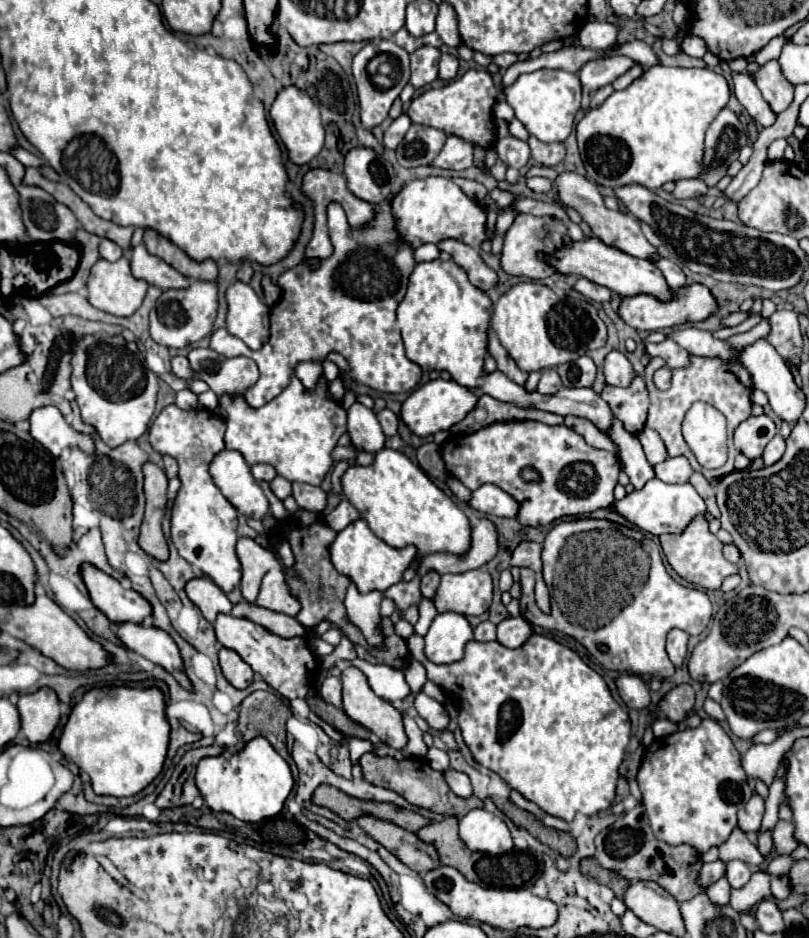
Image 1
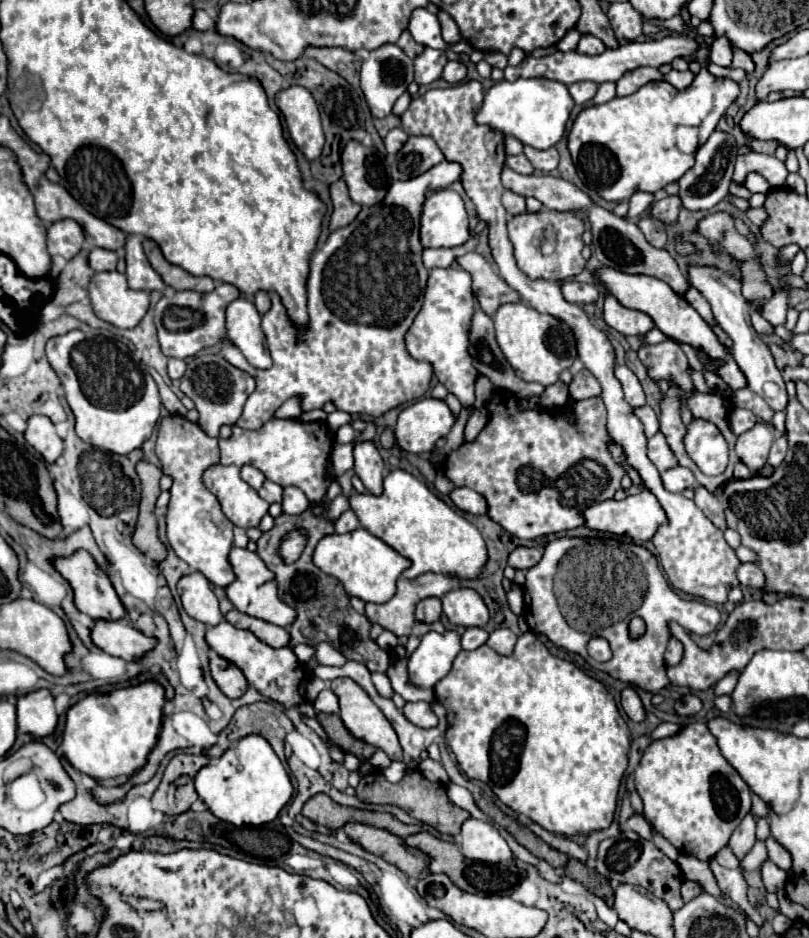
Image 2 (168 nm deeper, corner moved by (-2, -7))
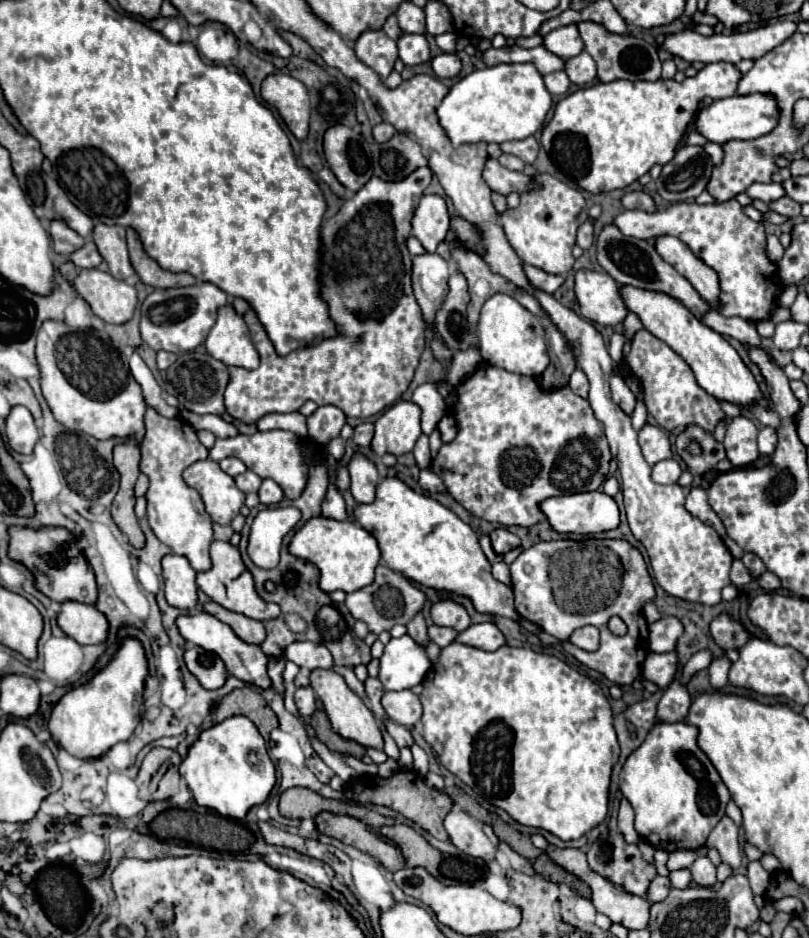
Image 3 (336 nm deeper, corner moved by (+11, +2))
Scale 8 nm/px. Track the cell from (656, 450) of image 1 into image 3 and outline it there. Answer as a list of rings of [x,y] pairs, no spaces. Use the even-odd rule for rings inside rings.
[[[646,423],[638,431],[638,441],[640,441],[642,455],[648,461],[648,465],[656,465],[658,461],[664,461],[664,459],[670,459],[672,457],[670,439],[664,433],[664,429],[660,429],[658,425]]]

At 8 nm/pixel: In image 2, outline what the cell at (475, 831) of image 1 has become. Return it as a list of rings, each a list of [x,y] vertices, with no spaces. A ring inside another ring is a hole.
[[[469,818],[461,826],[461,854],[469,860],[499,864],[511,860],[511,850],[495,826]]]

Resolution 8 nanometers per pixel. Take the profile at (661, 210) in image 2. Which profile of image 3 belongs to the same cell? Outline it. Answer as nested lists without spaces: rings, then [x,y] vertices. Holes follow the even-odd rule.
[[[646,191],[626,193],[622,197],[622,205],[624,205],[624,209],[642,209],[642,211],[648,211],[648,213],[656,211],[656,203]]]

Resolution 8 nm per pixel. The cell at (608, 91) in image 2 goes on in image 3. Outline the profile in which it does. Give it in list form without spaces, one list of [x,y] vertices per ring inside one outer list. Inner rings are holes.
[[[586,51],[568,59],[564,71],[568,73],[570,81],[576,85],[590,85],[596,81],[596,63]]]

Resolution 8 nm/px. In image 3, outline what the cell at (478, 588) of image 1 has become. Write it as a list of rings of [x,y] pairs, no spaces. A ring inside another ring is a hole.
[[[440,599],[432,605],[432,621],[434,625],[442,627],[454,627],[458,631],[464,631],[470,627],[470,615],[464,609],[464,605],[452,601],[452,599]]]

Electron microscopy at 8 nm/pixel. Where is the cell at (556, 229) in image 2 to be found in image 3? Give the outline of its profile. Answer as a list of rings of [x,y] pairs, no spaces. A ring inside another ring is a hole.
[[[538,173],[534,179],[540,179],[540,189],[520,195],[520,205],[516,209],[506,209],[500,215],[500,223],[504,227],[504,233],[506,233],[512,249],[516,251],[516,255],[526,265],[540,267],[540,269],[544,269],[546,273],[552,273],[552,275],[564,275],[574,265],[572,247],[576,243],[576,229],[588,219],[588,207],[586,207],[586,201],[584,201],[584,197],[582,197],[582,193],[578,189],[574,189],[574,187],[558,181],[556,177],[546,175],[546,173]]]

